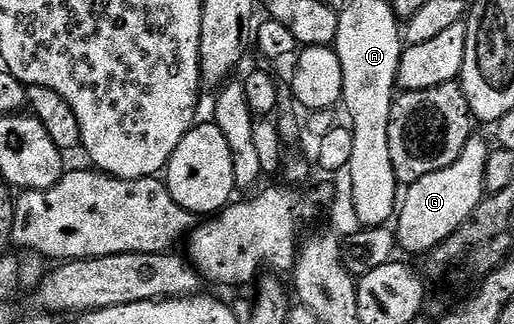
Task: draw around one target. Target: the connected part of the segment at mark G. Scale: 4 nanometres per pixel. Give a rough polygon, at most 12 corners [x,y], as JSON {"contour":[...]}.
{"contour":[[471,138],[399,200],[400,251],[429,254],[487,196],[491,151]]}

